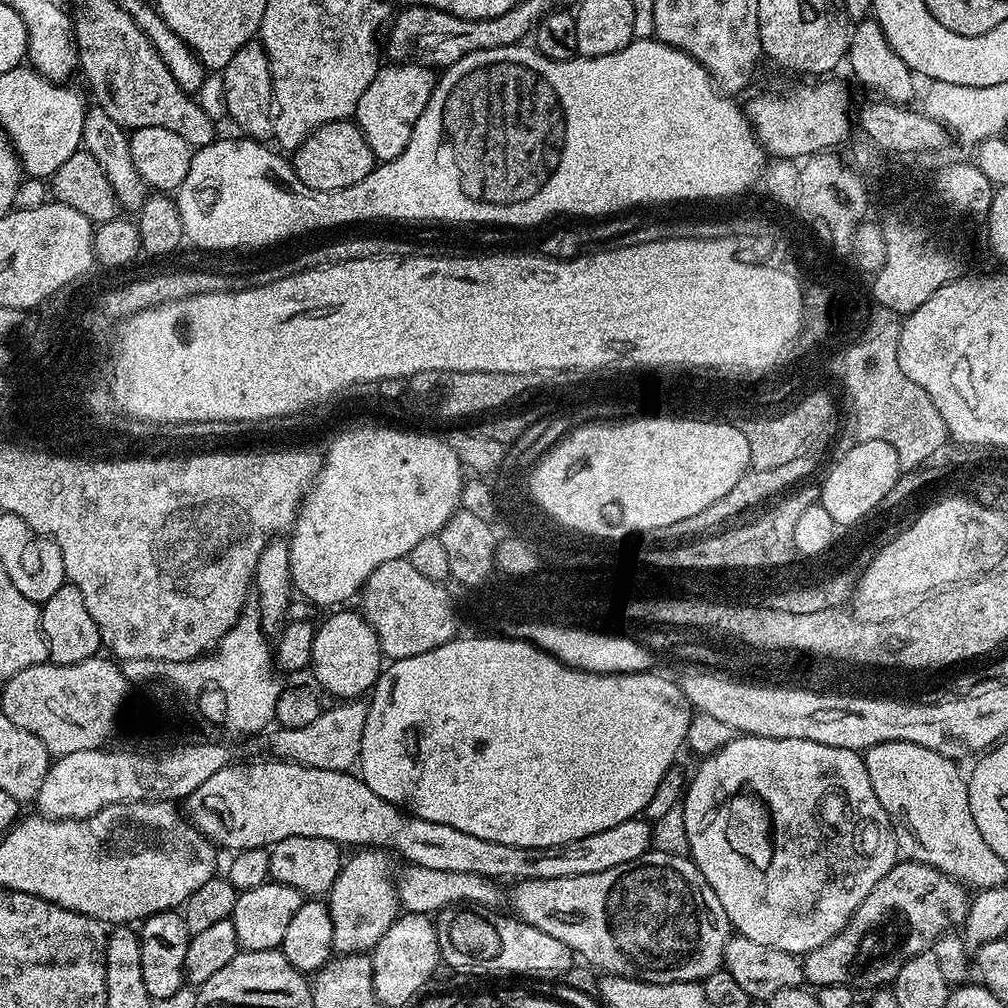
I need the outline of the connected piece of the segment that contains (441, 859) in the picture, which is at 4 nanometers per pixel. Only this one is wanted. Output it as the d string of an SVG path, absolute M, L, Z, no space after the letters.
M279 758L256 760L253 764L228 764L218 770L218 774L206 778L206 782L202 782L202 786L198 786L198 790L194 790L194 794L190 794L187 800L183 801L182 808L187 819L201 834L221 849L232 848L233 853L247 848L271 846L282 842L282 838L326 838L341 846L356 844L352 846L387 850L392 854L397 852L404 862L417 864L426 870L450 870L450 874L478 874L497 882L598 874L601 870L622 866L622 862L634 862L634 858L642 858L642 854L646 854L653 847L653 825L644 818L618 822L618 826L610 826L610 830L598 830L598 834L586 834L586 838L545 848L486 842L486 838L462 834L462 830L454 830L454 826L442 826L442 822L426 822L397 808L396 805L378 798L378 794L374 794L374 790L370 790L370 786L366 786L366 782L351 771L307 768L305 764L293 764L291 760Z

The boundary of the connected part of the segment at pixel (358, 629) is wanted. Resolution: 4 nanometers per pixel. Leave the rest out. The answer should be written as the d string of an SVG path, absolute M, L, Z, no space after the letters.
M336 610L316 628L312 647L310 672L316 675L315 683L325 688L337 701L354 700L371 693L382 671L382 653L374 630L359 611Z

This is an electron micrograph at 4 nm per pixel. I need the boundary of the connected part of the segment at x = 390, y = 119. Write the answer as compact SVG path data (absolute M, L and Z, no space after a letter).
M392 62L381 67L374 82L370 82L362 98L358 98L354 122L362 130L377 161L393 160L406 150L406 142L410 142L410 134L414 134L414 126L418 118L422 118L422 110L426 110L430 102L437 79L437 73L426 64Z

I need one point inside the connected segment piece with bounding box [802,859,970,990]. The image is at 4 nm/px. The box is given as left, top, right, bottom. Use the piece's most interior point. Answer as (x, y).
(914, 905)

